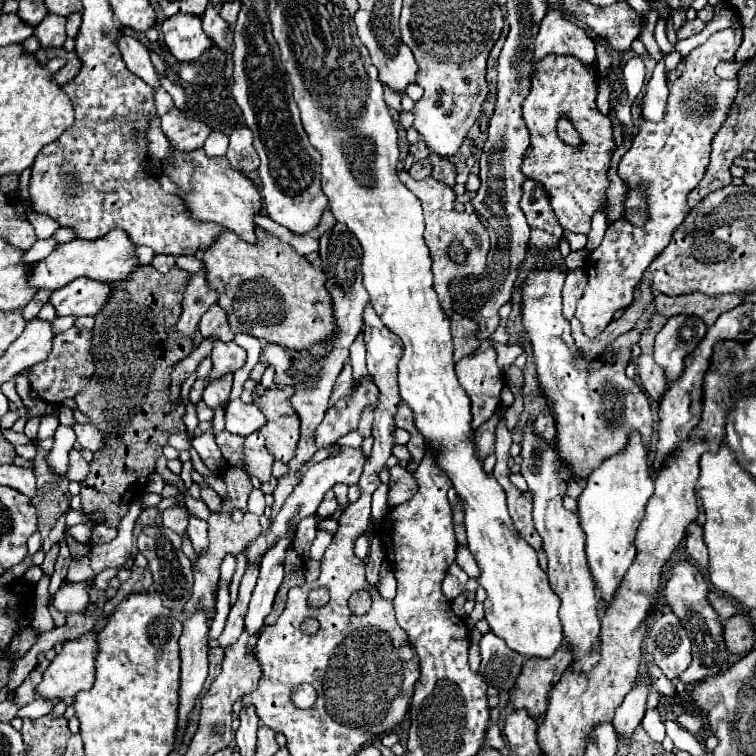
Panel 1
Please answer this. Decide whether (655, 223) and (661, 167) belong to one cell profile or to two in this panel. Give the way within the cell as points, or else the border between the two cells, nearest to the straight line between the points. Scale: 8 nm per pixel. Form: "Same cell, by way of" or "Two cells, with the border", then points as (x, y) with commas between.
Same cell, by way of (658, 196)

